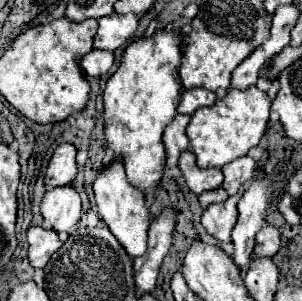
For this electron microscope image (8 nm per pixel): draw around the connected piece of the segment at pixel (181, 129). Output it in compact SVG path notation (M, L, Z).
M176 114L174 120L164 130L164 146L166 146L166 152L168 152L168 160L166 160L168 166L178 162L178 156L180 156L182 150L190 148L188 136L186 136L188 122L190 122L188 114Z

